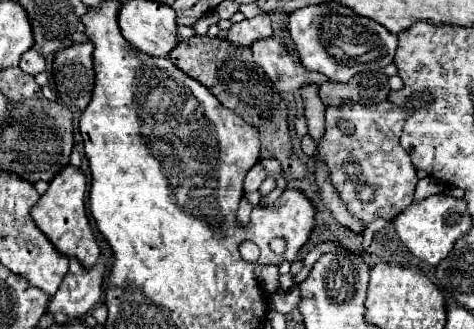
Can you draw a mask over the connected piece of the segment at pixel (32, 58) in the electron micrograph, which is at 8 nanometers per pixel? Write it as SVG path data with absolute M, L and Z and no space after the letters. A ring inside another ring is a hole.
M29 49L27 53L23 53L19 67L21 67L25 73L37 75L37 73L45 71L45 57L43 57L37 49Z

